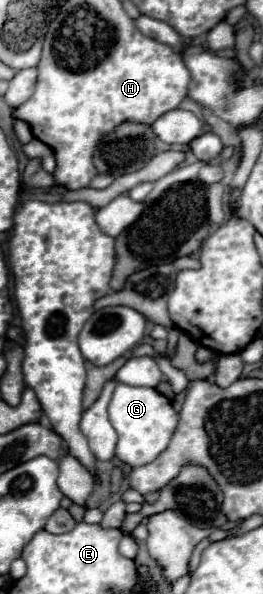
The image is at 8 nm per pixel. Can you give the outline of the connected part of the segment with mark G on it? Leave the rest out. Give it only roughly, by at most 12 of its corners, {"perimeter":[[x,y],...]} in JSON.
{"perimeter":[[119,383],[109,421],[131,467],[165,451],[179,415],[153,387]]}

